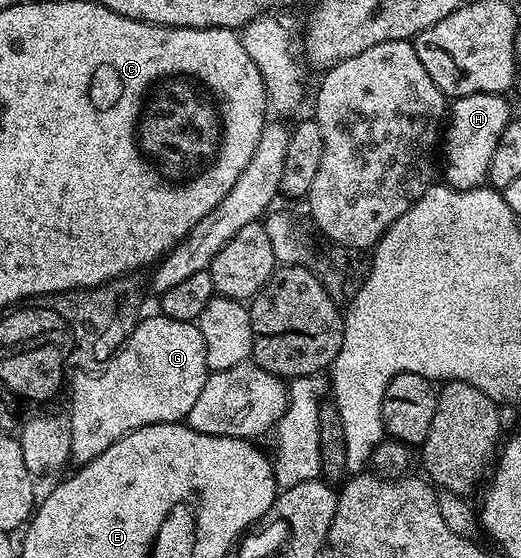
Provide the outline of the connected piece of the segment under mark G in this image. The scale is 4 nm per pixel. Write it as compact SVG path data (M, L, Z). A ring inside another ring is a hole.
M158 312L155 313L155 318L143 317L122 349L101 369L97 372L78 372L75 375L74 383L73 378L69 383L68 425L72 428L70 457L75 463L81 464L91 462L100 456L100 452L104 452L104 448L116 444L116 440L136 428L161 422L182 422L186 414L192 412L192 404L196 404L200 388L204 388L208 377L204 336L197 324L172 320Z

